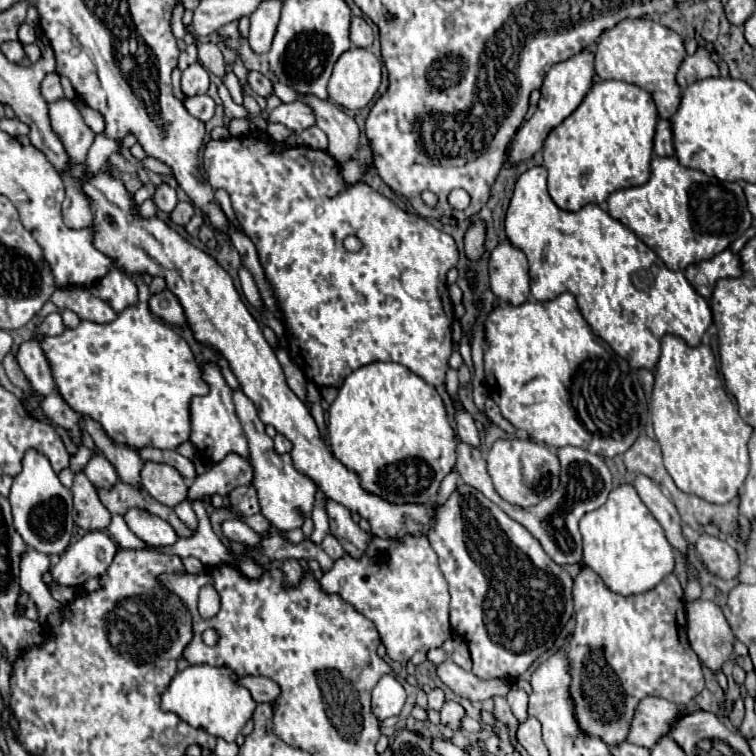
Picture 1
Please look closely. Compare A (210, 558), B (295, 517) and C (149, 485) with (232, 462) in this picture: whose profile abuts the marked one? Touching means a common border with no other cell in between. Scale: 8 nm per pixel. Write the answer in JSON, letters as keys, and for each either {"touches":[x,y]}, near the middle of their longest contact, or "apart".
{"A":{"touches":[198,499]},"B":{"touches":[253,470]},"C":{"touches":[187,491]}}

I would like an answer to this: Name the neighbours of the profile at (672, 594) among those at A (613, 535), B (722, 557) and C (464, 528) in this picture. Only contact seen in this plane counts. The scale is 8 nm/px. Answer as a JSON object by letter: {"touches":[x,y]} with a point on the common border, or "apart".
{"A":{"touches":[619,592]},"B":"apart","C":{"touches":[572,596]}}

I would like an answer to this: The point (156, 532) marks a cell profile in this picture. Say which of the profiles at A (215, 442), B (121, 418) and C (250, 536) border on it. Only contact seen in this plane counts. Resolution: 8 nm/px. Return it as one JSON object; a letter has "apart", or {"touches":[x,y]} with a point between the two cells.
{"A":"apart","B":"apart","C":"apart"}

